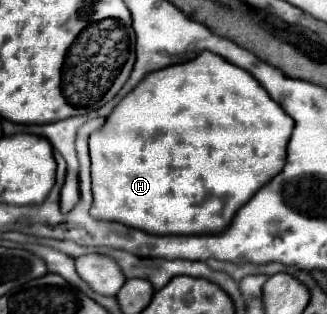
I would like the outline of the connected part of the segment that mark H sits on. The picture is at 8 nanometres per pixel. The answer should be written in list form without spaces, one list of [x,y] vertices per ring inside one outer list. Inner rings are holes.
[[[203,51],[195,59],[163,67],[159,71],[149,73],[143,77],[143,81],[129,91],[117,107],[111,111],[111,115],[105,119],[105,123],[89,135],[89,151],[91,151],[91,181],[93,181],[93,205],[91,215],[95,219],[105,221],[123,221],[125,225],[131,225],[135,229],[143,229],[147,233],[155,235],[199,235],[199,233],[221,233],[229,223],[235,211],[239,211],[275,173],[279,173],[285,165],[285,147],[291,137],[295,121],[283,111],[281,105],[277,105],[269,93],[261,87],[261,83],[241,67],[225,61],[223,57]]]

